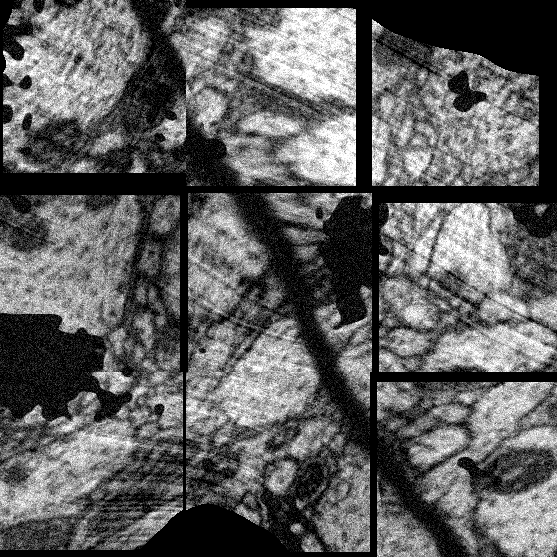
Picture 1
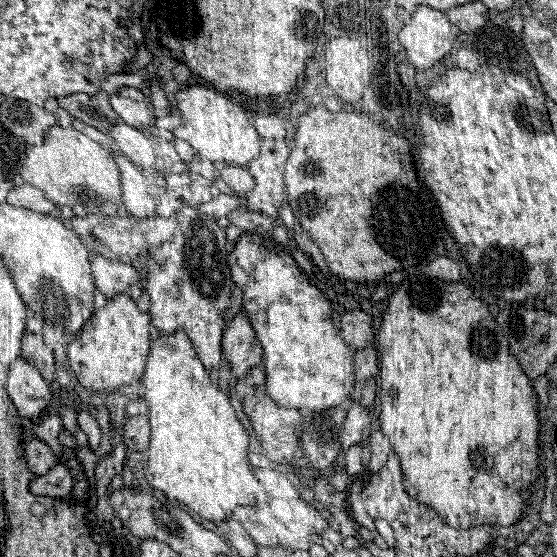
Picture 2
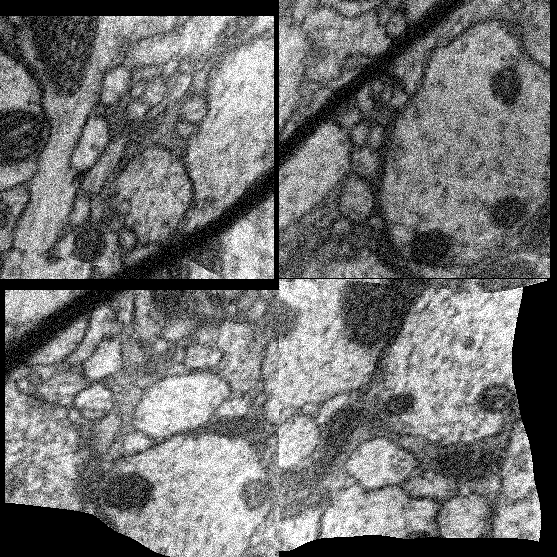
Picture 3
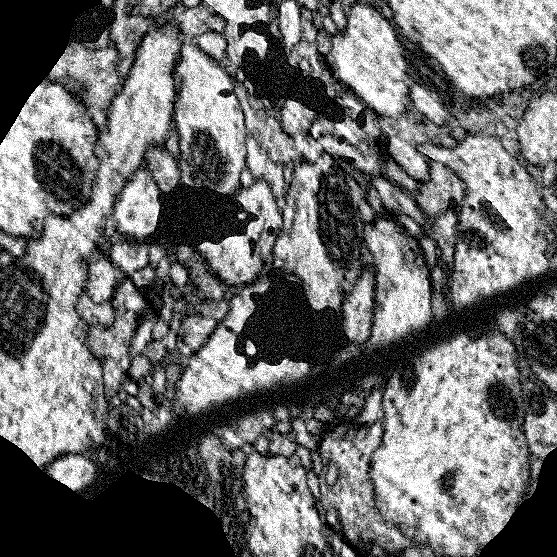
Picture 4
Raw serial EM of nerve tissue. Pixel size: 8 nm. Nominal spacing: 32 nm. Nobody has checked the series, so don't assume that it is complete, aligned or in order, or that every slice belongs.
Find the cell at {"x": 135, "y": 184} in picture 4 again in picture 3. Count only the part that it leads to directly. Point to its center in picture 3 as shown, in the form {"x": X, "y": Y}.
{"x": 96, "y": 136}

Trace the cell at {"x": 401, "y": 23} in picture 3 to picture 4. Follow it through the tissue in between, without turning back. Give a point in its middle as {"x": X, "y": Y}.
{"x": 280, "y": 445}

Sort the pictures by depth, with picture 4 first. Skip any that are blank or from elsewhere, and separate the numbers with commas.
4, 2, 1, 3

